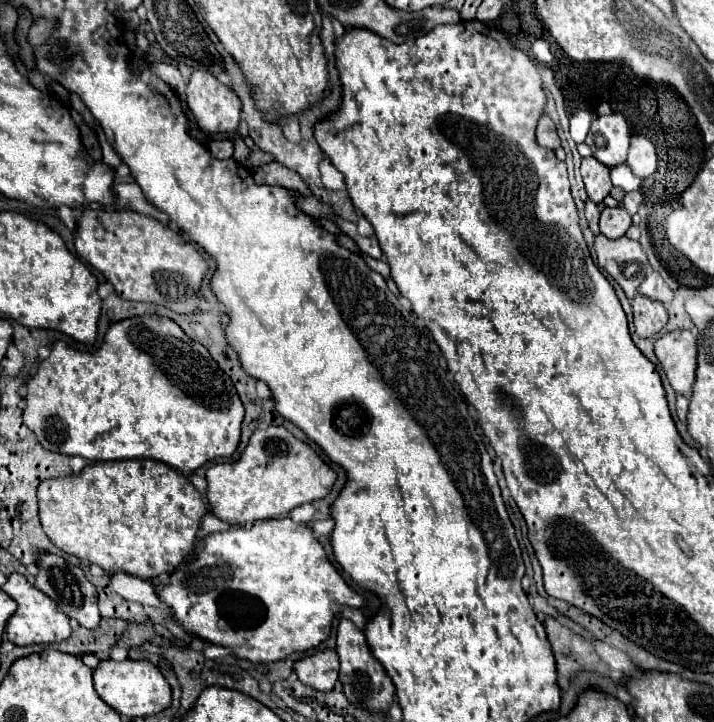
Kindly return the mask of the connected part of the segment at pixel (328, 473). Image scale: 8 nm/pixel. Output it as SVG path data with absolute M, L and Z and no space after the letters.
M269 426L265 430L257 430L251 436L249 446L245 448L243 456L237 462L219 462L207 470L207 482L209 482L207 500L211 504L211 512L217 518L235 526L245 526L257 520L287 516L293 508L301 504L325 498L333 488L335 480L337 480L337 472L329 464L325 464L323 458L309 444L295 438L283 426Z

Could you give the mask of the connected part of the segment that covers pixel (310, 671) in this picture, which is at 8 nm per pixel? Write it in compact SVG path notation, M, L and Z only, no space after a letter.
M321 650L295 662L299 680L315 690L333 690L339 676L339 656L335 650Z

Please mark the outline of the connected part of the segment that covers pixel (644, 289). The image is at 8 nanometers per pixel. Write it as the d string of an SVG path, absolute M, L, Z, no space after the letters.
M655 270L641 282L639 292L641 292L643 296L653 298L653 300L659 300L659 302L663 302L663 304L667 304L667 302L673 300L671 288L665 284L665 280L661 278L661 274L655 272Z

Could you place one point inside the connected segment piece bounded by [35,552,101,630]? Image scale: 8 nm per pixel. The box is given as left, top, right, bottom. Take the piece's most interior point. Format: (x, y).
(66, 584)

